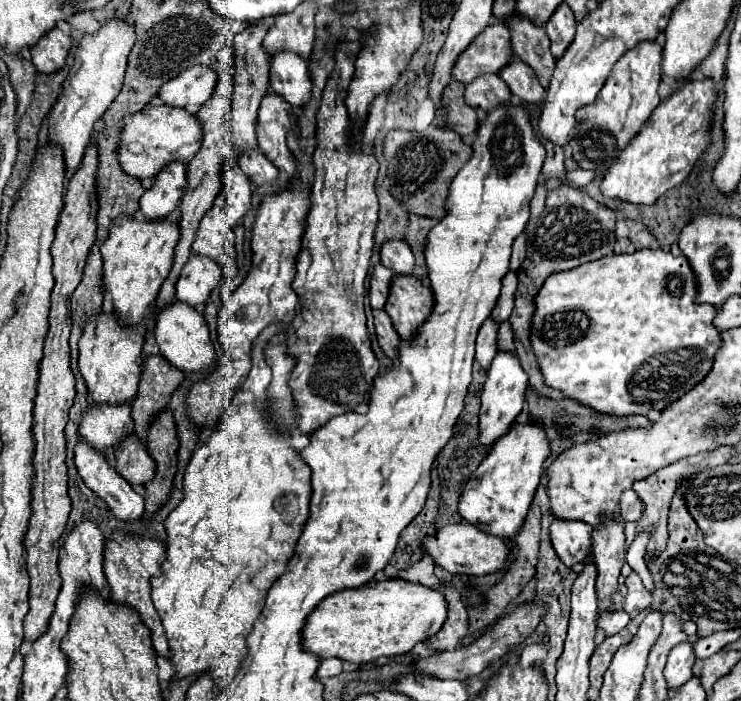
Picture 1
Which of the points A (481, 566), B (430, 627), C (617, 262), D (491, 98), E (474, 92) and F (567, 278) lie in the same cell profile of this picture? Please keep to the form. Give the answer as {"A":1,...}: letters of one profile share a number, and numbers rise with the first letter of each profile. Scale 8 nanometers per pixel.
{"A":1,"B":2,"C":3,"D":4,"E":4,"F":3}

